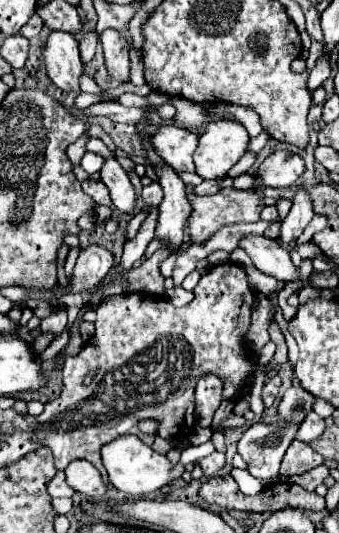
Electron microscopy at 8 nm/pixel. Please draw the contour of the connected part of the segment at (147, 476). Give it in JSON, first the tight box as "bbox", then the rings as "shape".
{"bbox":[101,435,215,497],"shape":[[[123,435],[123,437],[117,437],[115,441],[109,441],[109,443],[105,443],[101,447],[101,459],[103,459],[103,465],[105,465],[107,473],[109,473],[109,479],[111,479],[113,487],[117,487],[119,491],[123,491],[123,493],[127,493],[131,497],[141,497],[141,495],[153,493],[153,491],[165,487],[167,483],[171,483],[173,479],[181,477],[181,473],[185,471],[186,463],[196,462],[201,458],[209,456],[214,451],[215,447],[211,441],[197,447],[191,446],[190,449],[184,450],[177,465],[171,465],[165,455],[155,453],[139,437]]]}

